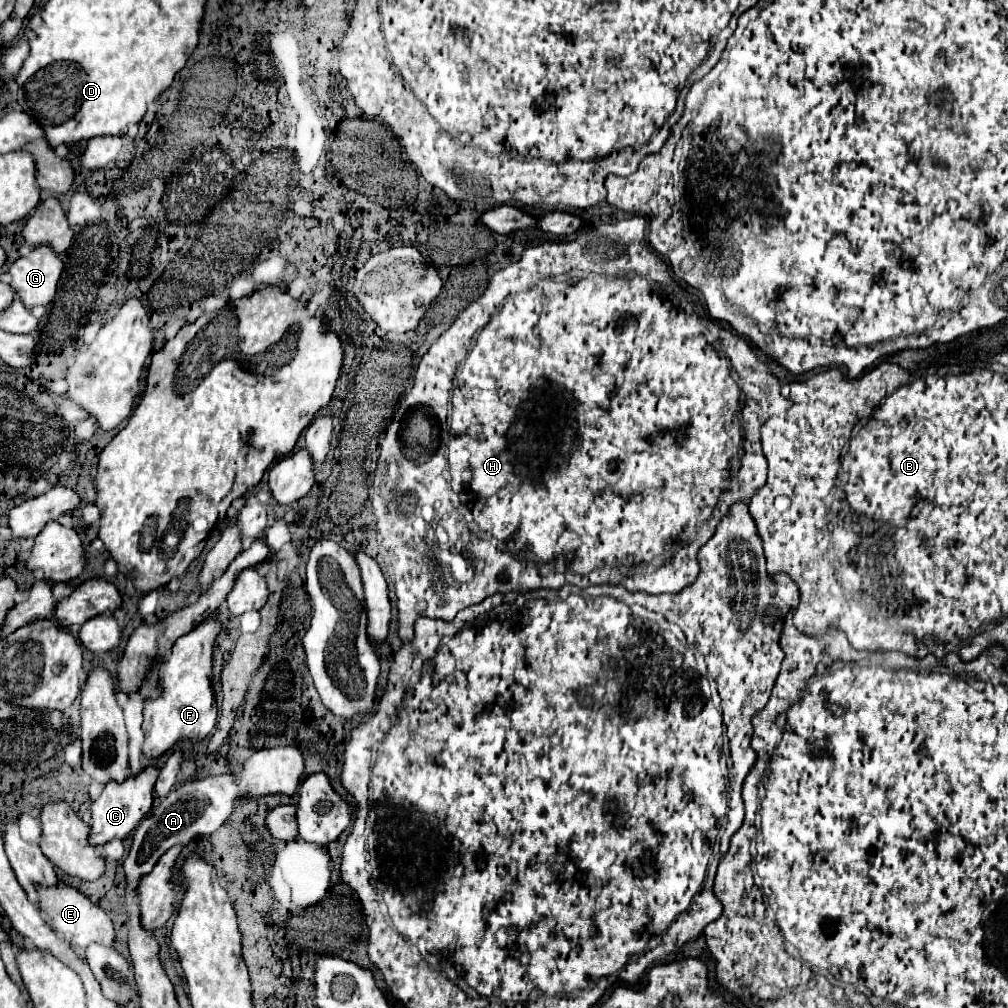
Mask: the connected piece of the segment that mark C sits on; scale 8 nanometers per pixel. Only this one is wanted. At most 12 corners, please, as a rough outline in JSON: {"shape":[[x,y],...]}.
{"shape":[[159,767],[107,783],[91,845],[127,839],[153,807]]}

